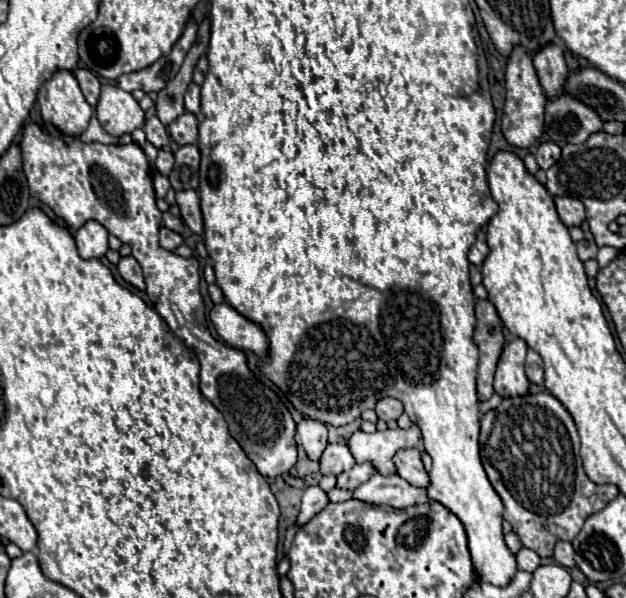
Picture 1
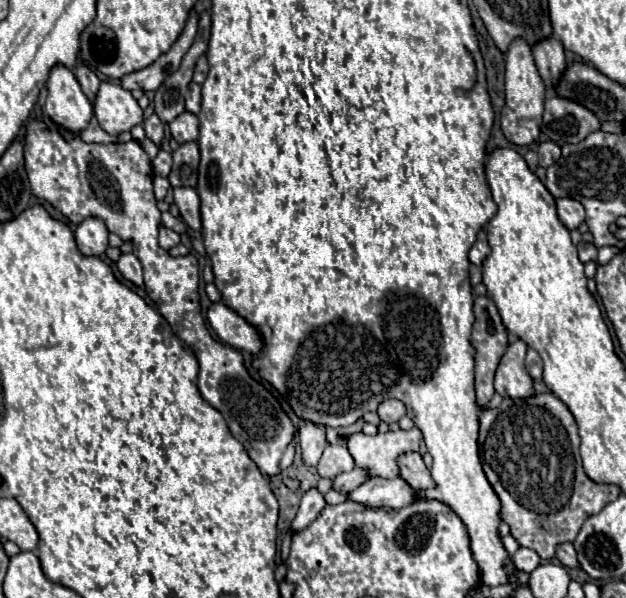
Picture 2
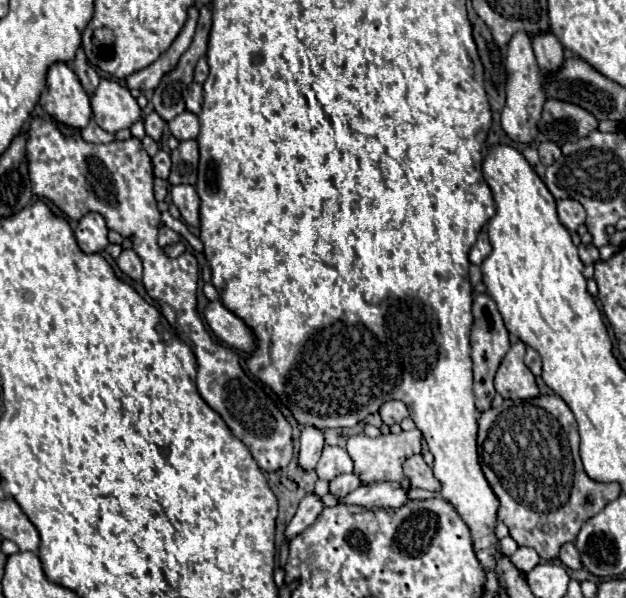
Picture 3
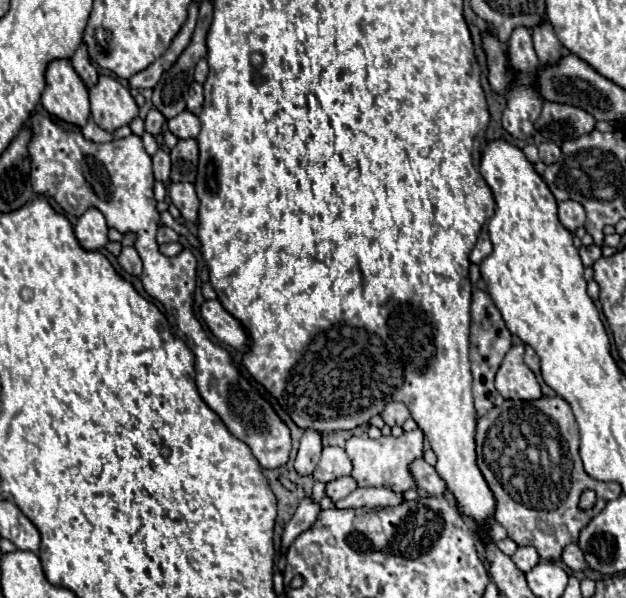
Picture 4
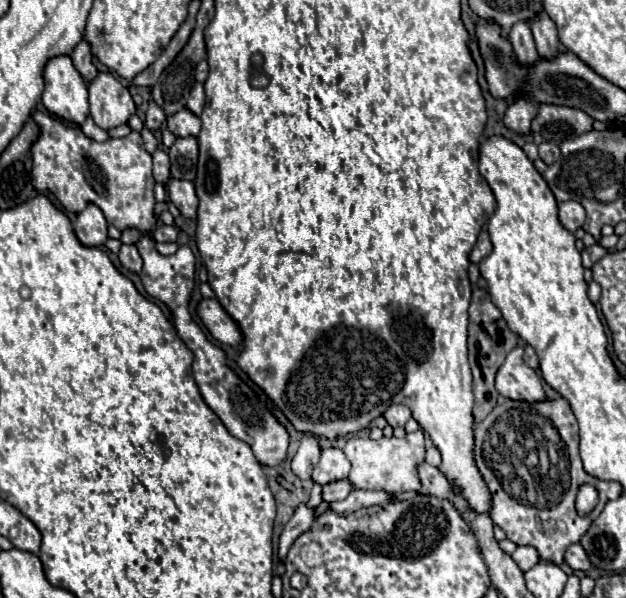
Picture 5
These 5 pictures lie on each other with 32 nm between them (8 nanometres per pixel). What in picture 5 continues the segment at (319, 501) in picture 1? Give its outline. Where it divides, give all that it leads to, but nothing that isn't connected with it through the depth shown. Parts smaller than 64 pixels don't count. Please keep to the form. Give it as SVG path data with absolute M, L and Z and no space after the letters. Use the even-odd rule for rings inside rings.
M300 504L300 506L296 508L294 516L292 516L290 522L284 526L284 532L282 532L282 536L280 536L280 550L278 550L278 554L280 554L282 560L286 558L288 548L292 546L292 542L294 542L302 532L306 532L306 530L312 526L314 518L316 518L316 510L314 510L314 508L308 508L306 504Z

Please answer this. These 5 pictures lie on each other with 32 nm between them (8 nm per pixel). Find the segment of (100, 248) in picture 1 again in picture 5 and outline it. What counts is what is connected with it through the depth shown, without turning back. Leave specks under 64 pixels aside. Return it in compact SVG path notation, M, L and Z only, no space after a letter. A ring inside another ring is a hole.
M90 204L84 212L80 212L74 224L74 232L78 240L88 248L104 246L108 240L108 228L106 228L106 220L100 208Z

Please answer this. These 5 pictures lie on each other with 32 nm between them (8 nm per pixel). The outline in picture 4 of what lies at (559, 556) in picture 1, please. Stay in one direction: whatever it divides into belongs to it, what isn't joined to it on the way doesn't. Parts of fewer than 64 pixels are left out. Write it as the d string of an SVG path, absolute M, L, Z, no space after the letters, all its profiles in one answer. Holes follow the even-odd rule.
M568 544L562 552L562 562L572 568L572 570L586 570L586 564L584 564L584 556L578 548L578 544Z

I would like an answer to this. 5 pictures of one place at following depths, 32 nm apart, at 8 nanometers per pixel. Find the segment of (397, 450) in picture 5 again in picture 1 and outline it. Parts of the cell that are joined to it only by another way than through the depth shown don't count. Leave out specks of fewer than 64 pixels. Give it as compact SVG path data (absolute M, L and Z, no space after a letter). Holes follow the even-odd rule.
M416 424L410 428L386 428L384 432L376 430L372 434L366 434L362 430L356 430L352 438L348 440L348 446L352 448L352 454L356 462L372 462L376 464L376 470L380 474L394 474L392 456L400 448L416 448L422 434Z

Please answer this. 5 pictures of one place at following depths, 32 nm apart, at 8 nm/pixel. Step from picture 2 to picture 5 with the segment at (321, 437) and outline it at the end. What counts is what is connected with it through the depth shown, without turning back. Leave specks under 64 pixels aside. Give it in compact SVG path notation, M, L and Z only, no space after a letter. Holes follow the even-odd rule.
M306 434L302 438L302 444L296 452L296 456L292 458L292 470L298 478L310 478L314 464L320 460L320 444L318 444L318 436L314 434Z

